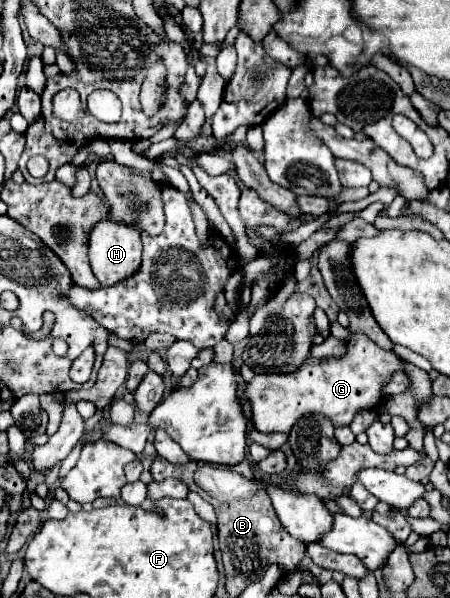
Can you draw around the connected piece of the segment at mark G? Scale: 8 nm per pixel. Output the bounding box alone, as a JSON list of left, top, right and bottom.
[245,333,403,433]

